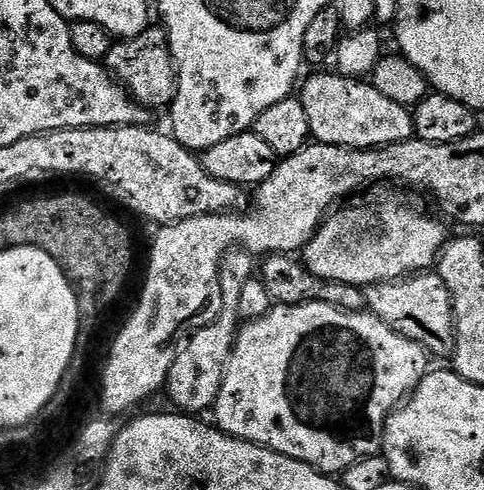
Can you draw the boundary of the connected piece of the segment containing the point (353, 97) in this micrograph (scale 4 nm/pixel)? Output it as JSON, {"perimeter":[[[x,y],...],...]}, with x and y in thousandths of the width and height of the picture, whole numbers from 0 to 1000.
{"perimeter":[[[676,145],[645,147],[651,151],[622,173],[622,204],[653,290],[700,302],[779,304],[857,280],[857,243],[843,216],[795,202],[756,163],[709,155],[698,145],[667,147]]]}

